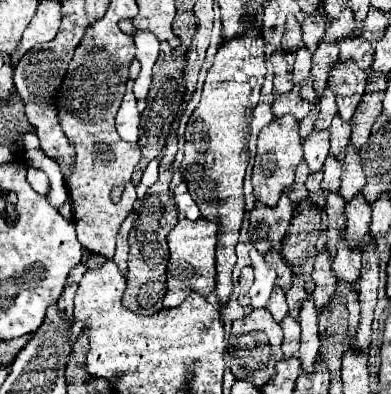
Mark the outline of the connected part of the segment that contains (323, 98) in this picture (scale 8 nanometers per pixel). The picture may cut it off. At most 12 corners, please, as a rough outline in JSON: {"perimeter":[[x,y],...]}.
{"perimeter":[[329,88],[319,96],[317,130],[329,128],[337,114],[335,96]]}

